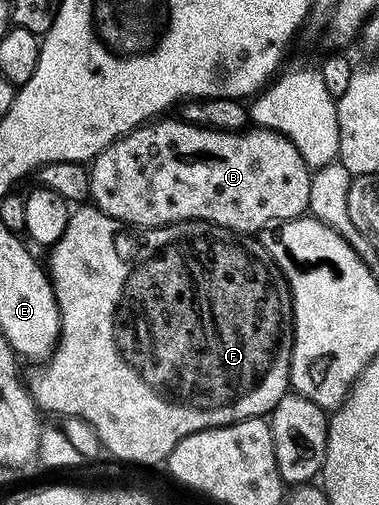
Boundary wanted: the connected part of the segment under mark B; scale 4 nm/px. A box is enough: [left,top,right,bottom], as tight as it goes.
[90,117,314,233]

